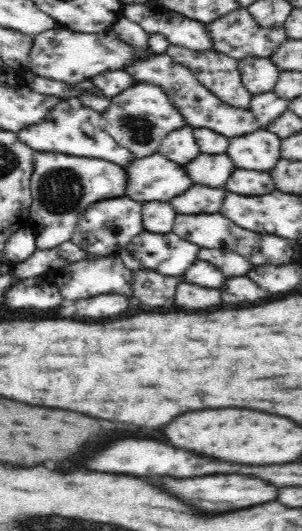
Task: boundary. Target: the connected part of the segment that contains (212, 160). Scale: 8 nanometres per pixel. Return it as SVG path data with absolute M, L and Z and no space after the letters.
M201 154L197 160L191 160L191 164L185 166L187 172L191 172L191 178L195 184L211 186L211 188L223 188L227 178L233 174L235 164L227 154Z

